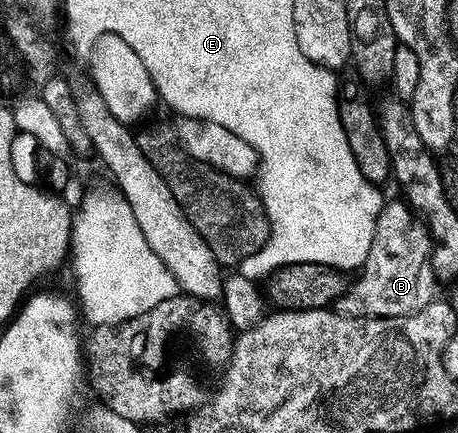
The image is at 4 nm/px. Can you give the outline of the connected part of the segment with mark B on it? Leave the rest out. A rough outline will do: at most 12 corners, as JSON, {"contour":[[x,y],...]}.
{"contour":[[382,209],[339,314],[407,316],[435,300],[427,230]]}

